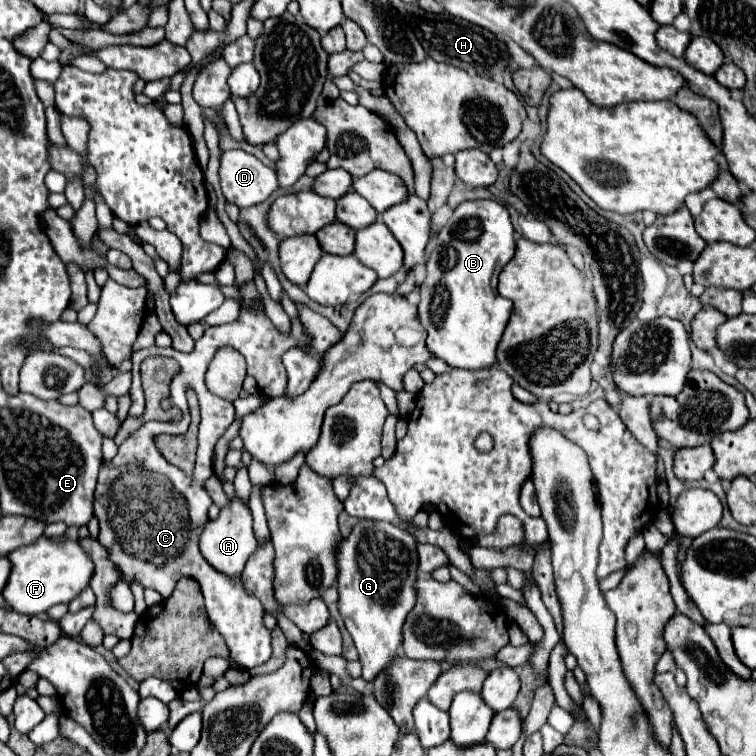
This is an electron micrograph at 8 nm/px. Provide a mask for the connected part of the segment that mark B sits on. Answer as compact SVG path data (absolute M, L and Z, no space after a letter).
M470 200L462 202L442 232L436 238L436 246L426 262L426 280L420 286L420 324L426 328L428 338L428 350L446 364L454 368L466 368L466 370L478 370L486 368L488 364L496 362L496 344L500 342L500 336L506 328L506 322L512 312L512 302L502 298L496 290L498 274L504 264L510 262L516 250L514 240L514 228L510 222L508 208L496 200Z

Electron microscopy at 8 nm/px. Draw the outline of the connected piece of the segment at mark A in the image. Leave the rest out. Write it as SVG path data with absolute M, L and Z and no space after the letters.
M222 482L222 488L230 496L232 502L228 504L228 508L220 510L220 516L216 520L206 522L204 532L200 536L200 552L214 570L234 578L234 576L240 576L240 572L244 570L250 554L256 550L256 536L254 536L254 530L252 530L252 514L244 504L240 504L240 500L234 498L232 484Z

